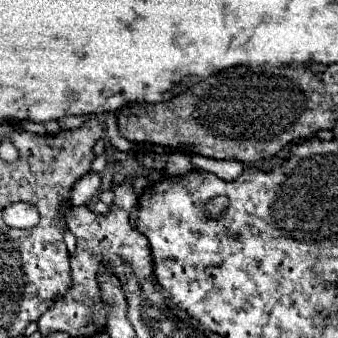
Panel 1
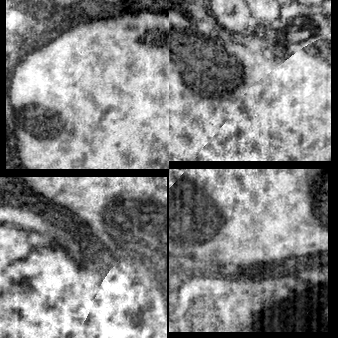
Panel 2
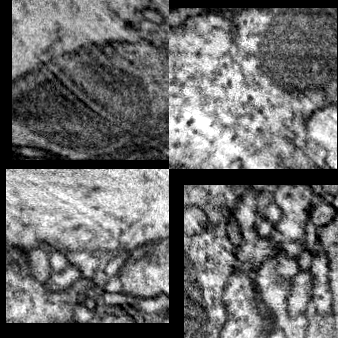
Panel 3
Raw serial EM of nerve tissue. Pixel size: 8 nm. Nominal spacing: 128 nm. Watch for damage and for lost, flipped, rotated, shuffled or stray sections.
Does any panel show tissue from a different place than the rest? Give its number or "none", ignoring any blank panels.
2

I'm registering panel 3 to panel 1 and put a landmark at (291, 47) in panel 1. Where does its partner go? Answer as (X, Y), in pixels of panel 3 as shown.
(128, 38)

